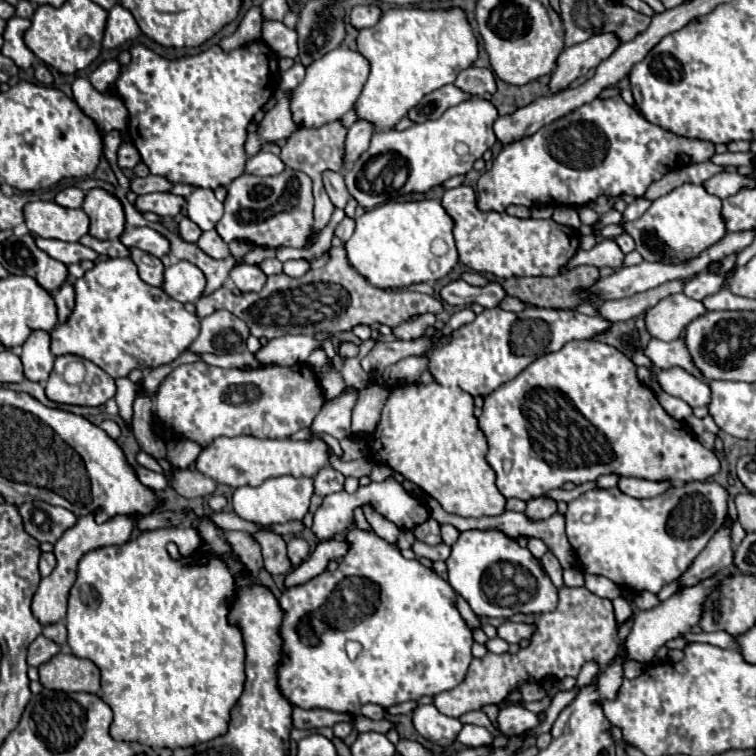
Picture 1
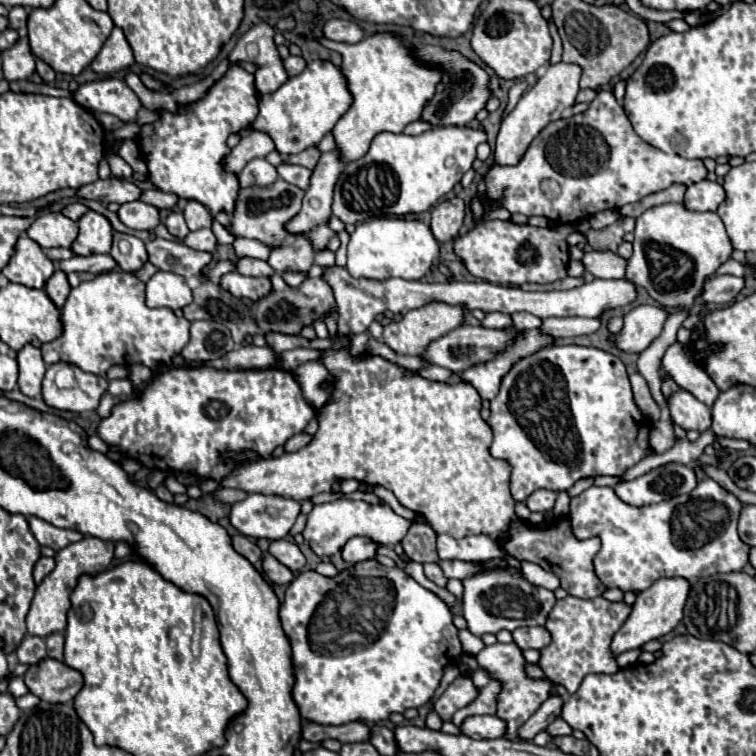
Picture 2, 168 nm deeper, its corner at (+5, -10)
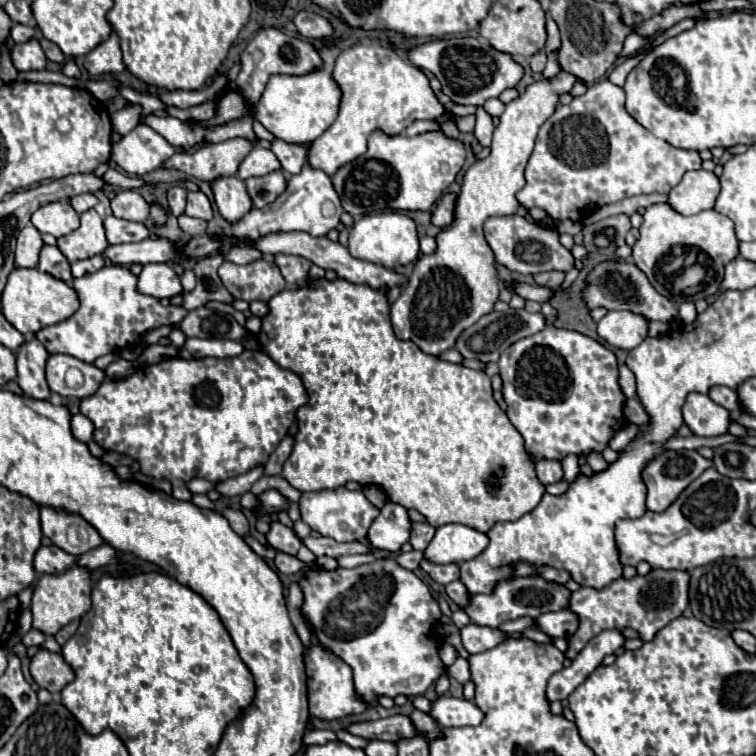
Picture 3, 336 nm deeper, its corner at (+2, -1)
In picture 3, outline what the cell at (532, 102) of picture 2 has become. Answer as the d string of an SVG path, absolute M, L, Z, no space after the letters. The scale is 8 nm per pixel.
M561 70L557 74L557 78L553 78L553 80L533 82L531 86L527 86L527 90L517 100L507 104L505 112L499 118L499 126L493 132L491 154L485 160L475 160L463 176L463 186L461 186L457 200L455 200L453 222L449 226L441 228L441 232L435 236L437 250L429 256L421 254L417 258L417 262L413 264L413 272L407 278L405 288L401 290L401 296L391 304L391 322L393 322L393 330L395 330L397 338L415 342L425 354L441 356L445 350L455 346L455 342L463 330L473 326L481 316L493 312L493 306L499 300L501 280L499 280L499 272L497 272L495 254L485 240L483 224L491 216L509 216L509 214L517 212L519 202L517 202L515 194L525 186L523 170L525 170L525 164L533 152L537 132L539 132L541 124L555 112L559 94L569 92L573 88L575 80L577 78L573 74L567 74Z

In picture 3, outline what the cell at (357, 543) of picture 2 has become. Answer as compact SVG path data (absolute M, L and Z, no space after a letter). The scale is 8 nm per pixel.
M387 502L375 522L371 524L371 530L367 534L369 544L379 550L397 552L401 546L409 540L411 534L411 520L407 516L407 508Z

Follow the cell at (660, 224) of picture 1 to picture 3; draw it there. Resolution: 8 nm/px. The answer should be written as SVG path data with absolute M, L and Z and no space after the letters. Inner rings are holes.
M655 204L645 210L639 230L641 236L633 244L633 260L651 278L655 290L675 304L717 296L725 266L739 254L733 222L715 210L681 216L667 204ZM693 270L699 270L699 274L691 274Z

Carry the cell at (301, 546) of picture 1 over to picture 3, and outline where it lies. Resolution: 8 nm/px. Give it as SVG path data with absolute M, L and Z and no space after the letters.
M273 520L271 522L271 528L267 532L267 544L279 552L285 552L285 554L297 554L299 546L301 546L301 540L295 536L295 532L287 526L283 526L281 522Z

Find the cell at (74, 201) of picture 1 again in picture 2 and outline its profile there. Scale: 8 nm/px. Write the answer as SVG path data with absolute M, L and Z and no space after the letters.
M70 203L70 205L66 205L66 207L62 209L62 213L64 213L66 217L70 217L72 221L78 221L86 211L88 211L88 207L82 205L82 203Z

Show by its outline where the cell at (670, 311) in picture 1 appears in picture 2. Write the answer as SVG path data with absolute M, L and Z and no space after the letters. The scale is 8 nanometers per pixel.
M640 305L624 317L624 329L620 335L612 335L612 341L622 351L642 353L656 337L660 337L668 311L660 305Z

